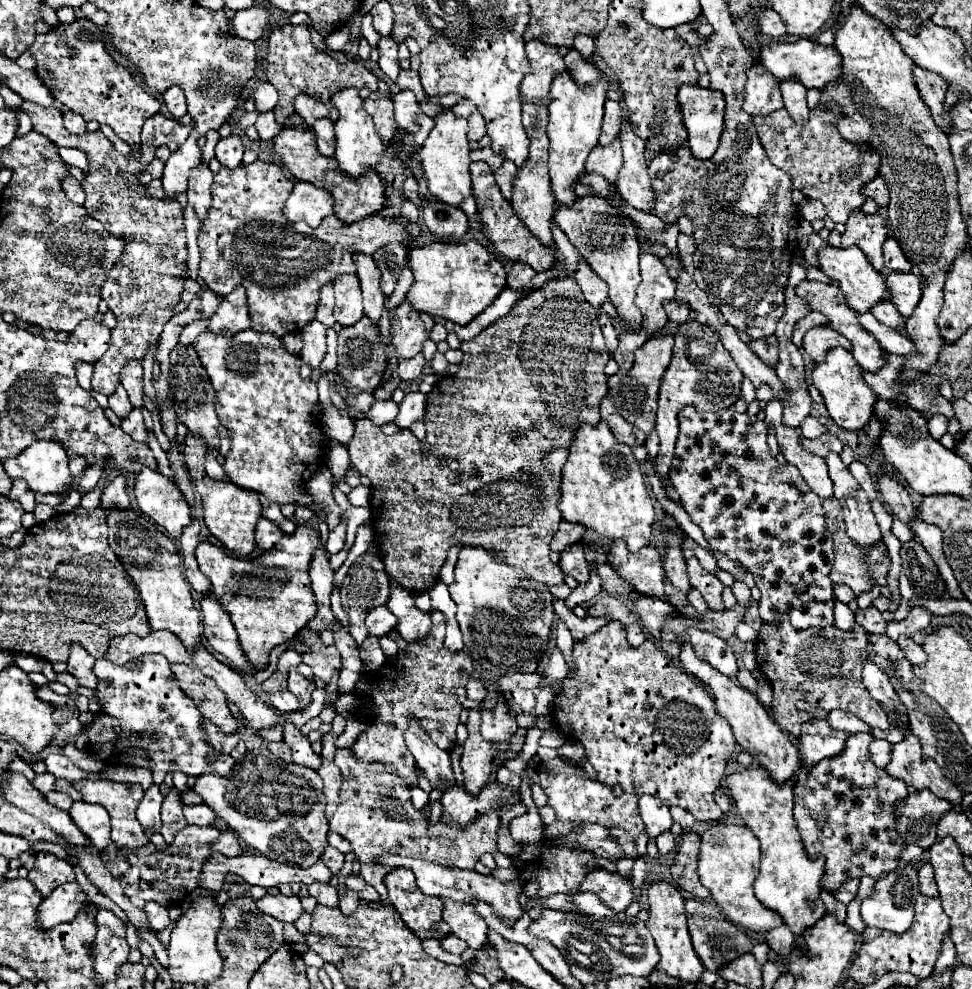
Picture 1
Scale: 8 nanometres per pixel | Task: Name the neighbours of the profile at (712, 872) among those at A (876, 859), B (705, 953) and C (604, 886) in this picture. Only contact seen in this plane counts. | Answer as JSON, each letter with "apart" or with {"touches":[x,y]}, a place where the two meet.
{"A":"apart","B":{"touches":[727,917]},"C":"apart"}

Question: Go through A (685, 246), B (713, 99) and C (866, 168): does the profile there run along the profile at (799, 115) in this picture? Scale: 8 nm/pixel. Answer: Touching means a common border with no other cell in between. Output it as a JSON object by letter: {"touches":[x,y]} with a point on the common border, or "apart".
{"A":"apart","B":"apart","C":{"touches":[794,120]}}

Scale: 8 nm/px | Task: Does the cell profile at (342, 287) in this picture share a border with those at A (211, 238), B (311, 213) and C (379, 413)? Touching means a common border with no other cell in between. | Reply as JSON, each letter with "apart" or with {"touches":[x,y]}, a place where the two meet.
{"A":{"touches":[342,274]},"B":"apart","C":"apart"}

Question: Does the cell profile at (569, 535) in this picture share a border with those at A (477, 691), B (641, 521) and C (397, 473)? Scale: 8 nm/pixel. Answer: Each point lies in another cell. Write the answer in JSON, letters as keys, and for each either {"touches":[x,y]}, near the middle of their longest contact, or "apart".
{"A":"apart","B":{"touches":[574,523]},"C":{"touches":[554,534]}}

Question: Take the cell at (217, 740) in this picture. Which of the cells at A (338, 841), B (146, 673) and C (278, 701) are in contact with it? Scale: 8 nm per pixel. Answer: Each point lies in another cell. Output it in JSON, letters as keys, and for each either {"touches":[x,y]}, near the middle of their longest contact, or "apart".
{"A":"apart","B":{"touches":[209,743]},"C":"apart"}

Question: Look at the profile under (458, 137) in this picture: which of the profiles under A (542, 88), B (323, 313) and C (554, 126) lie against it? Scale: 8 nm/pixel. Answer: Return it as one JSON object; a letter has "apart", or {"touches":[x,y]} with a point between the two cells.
{"A":"apart","B":"apart","C":"apart"}

